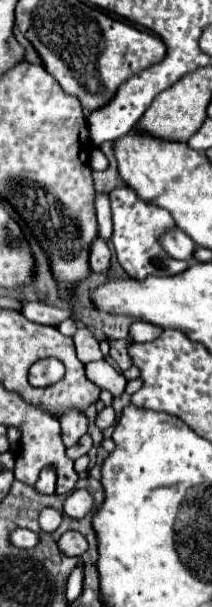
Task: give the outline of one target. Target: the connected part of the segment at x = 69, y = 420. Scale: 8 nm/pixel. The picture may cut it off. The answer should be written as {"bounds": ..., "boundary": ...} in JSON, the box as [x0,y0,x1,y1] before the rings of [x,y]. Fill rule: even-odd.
{"bounds":[59,411,87,447],"boundary":[[[69,411],[67,415],[59,417],[61,429],[63,429],[63,443],[65,447],[73,447],[81,435],[87,433],[87,419],[81,411]]]}

